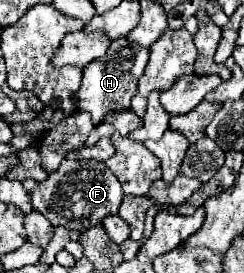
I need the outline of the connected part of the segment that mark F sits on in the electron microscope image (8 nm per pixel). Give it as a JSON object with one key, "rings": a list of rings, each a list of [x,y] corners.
{"rings":[[[64,159],[58,171],[50,173],[48,179],[50,189],[26,189],[32,201],[32,207],[42,213],[54,227],[64,225],[76,231],[86,231],[88,227],[102,223],[102,219],[110,213],[118,211],[122,201],[122,187],[118,177],[100,161],[68,161]]]}

